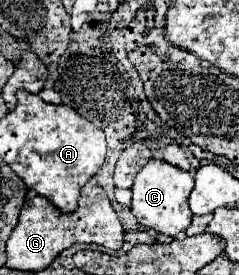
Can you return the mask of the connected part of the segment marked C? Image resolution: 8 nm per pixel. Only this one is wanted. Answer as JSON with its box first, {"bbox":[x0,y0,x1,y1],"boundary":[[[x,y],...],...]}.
{"bbox":[130,160,194,236],"boundary":[[[150,160],[138,174],[132,186],[132,204],[130,210],[136,220],[146,226],[154,228],[156,232],[176,236],[178,232],[186,232],[192,222],[192,212],[188,208],[188,194],[194,188],[192,172],[186,172],[178,166],[172,166],[164,160]]]}

